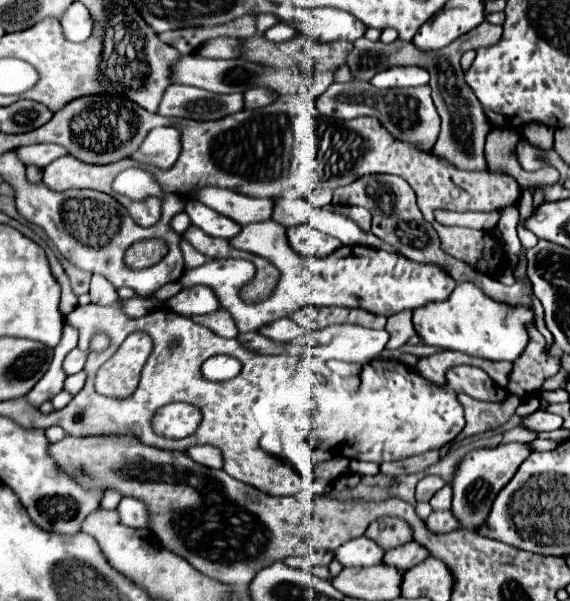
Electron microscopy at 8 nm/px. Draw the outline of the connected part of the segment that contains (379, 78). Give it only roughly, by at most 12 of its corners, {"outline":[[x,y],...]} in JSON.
{"outline":[[396,67],[375,75],[374,87],[426,85],[422,67]]}

